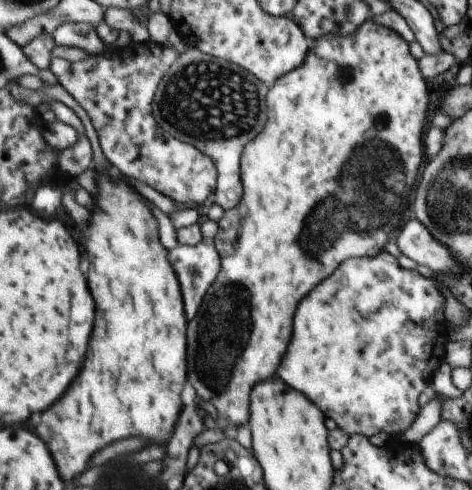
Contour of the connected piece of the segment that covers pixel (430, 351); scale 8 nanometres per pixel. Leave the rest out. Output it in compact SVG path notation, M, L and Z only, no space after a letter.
M381 251L377 256L348 258L333 276L329 276L325 282L321 282L307 298L301 302L301 310L297 310L297 322L295 322L295 334L293 334L293 346L289 346L289 354L285 354L285 362L281 362L279 376L289 382L289 386L301 390L307 394L317 406L324 410L328 418L332 418L338 428L346 430L348 435L361 435L369 438L373 434L385 432L389 436L395 436L409 428L411 422L419 410L417 398L421 394L421 388L425 386L425 380L435 372L435 369L443 362L445 356L445 342L448 342L446 334L446 322L443 322L443 294L435 286L433 280L421 276L415 269L405 269L397 263L396 257L387 251Z

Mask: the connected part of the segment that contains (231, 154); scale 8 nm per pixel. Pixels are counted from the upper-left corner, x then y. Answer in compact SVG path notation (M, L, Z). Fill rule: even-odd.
M182 47L180 51L179 58L165 73L164 80L160 82L153 105L153 114L156 115L157 122L167 134L196 146L216 162L218 187L214 199L223 210L231 210L239 206L243 198L243 182L241 182L243 150L251 140L255 140L263 132L267 124L267 92L269 90L260 78L237 63L217 58L197 47Z

